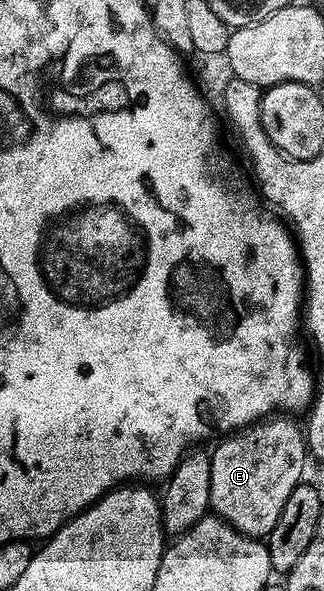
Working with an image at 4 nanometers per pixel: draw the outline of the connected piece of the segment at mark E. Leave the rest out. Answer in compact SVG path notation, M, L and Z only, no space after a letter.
M272 418L269 422L265 420L257 421L255 424L247 428L241 428L227 436L221 437L220 442L216 446L216 451L211 451L210 457L210 510L217 518L221 518L223 522L228 522L240 534L247 534L250 538L267 539L269 532L274 528L274 524L278 524L278 516L282 516L282 504L286 504L286 500L290 497L290 492L294 492L296 486L301 485L300 477L302 476L302 464L306 457L306 443L299 425L295 426L292 422L287 422L284 418Z

